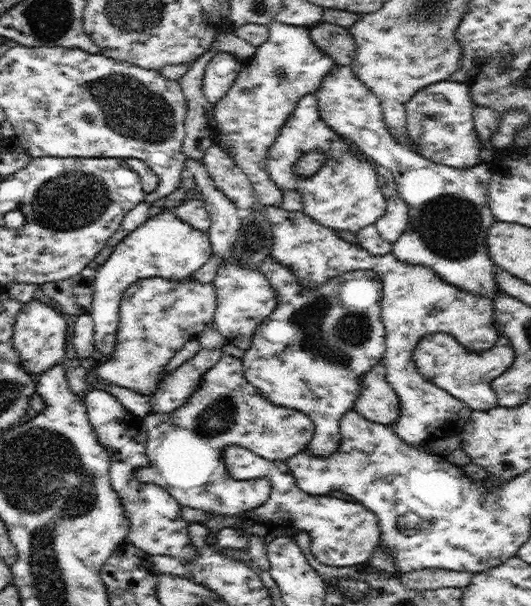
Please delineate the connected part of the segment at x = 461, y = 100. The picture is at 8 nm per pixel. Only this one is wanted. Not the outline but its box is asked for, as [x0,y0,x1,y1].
[405,80,484,168]

